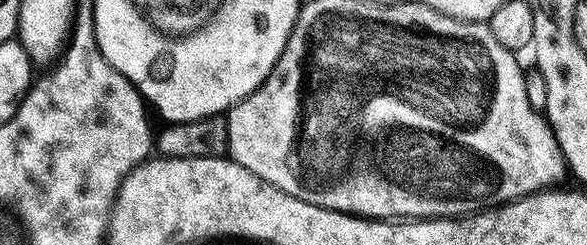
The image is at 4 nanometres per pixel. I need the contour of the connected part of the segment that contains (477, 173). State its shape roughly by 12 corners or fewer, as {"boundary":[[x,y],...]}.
{"boundary":[[295,24],[229,157],[371,220],[567,177],[477,45]]}

